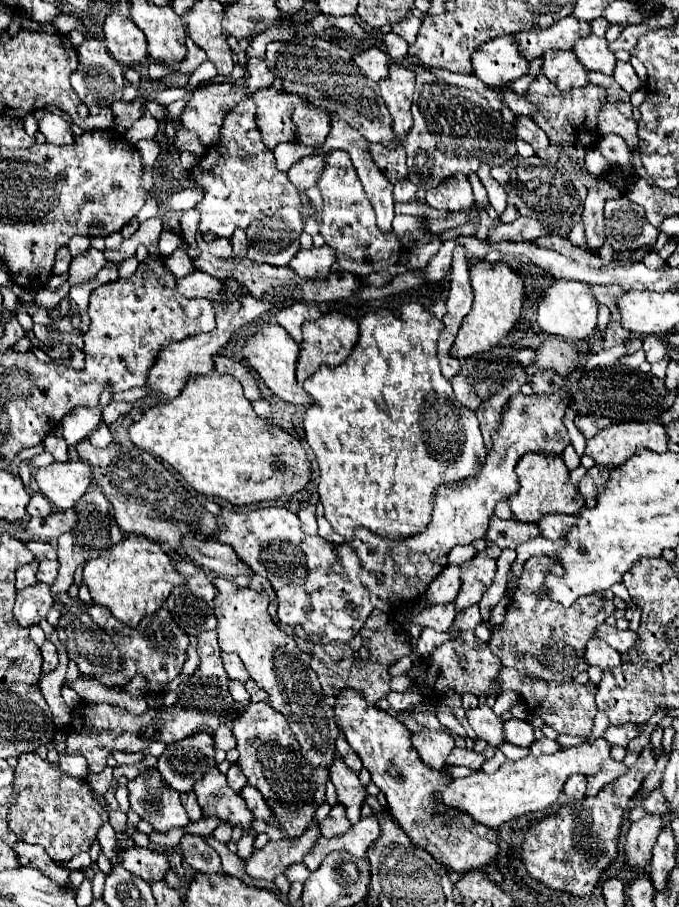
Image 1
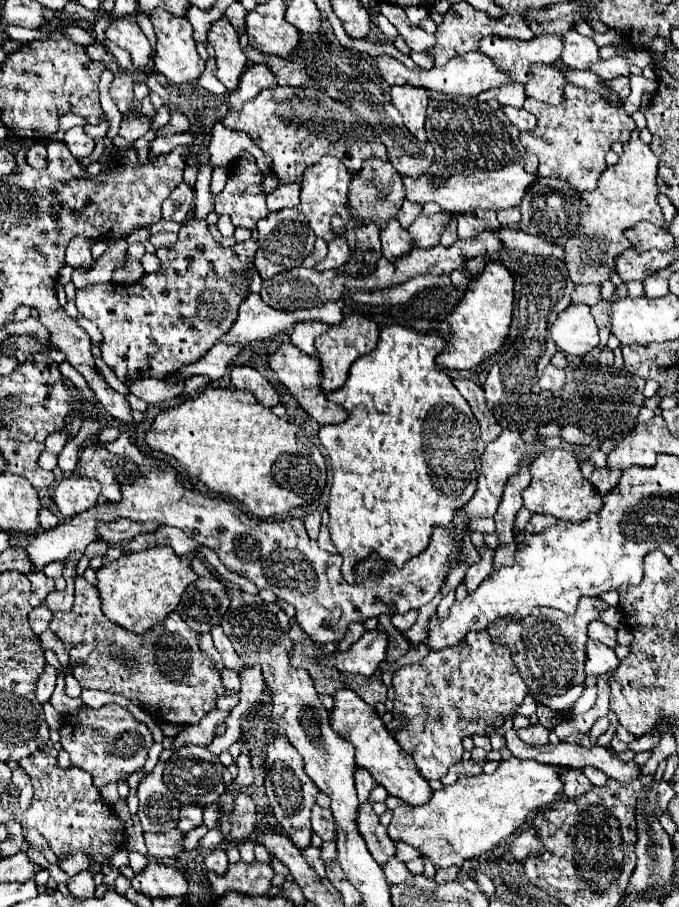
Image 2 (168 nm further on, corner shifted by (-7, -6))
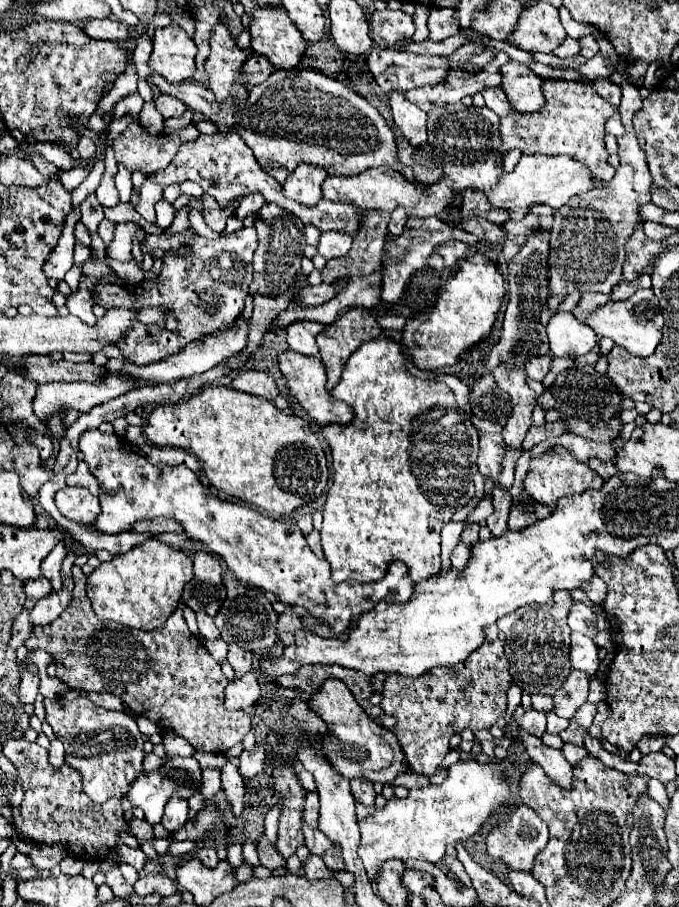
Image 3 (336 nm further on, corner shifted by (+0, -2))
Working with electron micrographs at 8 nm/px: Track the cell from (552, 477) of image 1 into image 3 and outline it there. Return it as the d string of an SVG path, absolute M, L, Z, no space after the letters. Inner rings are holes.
M553 447L553 453L547 451L537 459L531 459L527 477L525 477L525 491L539 503L547 507L555 507L557 499L567 497L567 495L581 495L587 489L600 489L603 485L603 479L587 465L579 463L565 447Z

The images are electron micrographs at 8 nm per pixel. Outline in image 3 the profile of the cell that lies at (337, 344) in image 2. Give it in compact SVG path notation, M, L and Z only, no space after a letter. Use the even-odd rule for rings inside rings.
M355 307L317 335L319 355L327 367L327 391L339 383L343 365L351 353L381 333L383 327L375 321L375 317L371 319L371 313L363 307Z

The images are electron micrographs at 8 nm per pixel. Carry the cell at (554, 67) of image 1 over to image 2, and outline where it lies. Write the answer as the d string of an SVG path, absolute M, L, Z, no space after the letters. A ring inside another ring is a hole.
M536 63L532 71L534 71L534 77L530 83L526 83L526 95L550 105L562 103L564 87L568 83L564 71L546 63Z

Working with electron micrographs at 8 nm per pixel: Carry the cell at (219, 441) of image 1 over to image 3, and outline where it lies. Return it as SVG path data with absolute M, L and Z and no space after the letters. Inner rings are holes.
M205 387L201 393L189 397L187 401L173 405L159 405L147 421L145 437L157 447L181 447L189 449L201 463L209 483L219 491L237 497L239 501L263 509L273 517L285 515L315 501L327 485L327 459L325 451L311 431L307 419L297 415L287 415L279 411L271 401L255 397L231 387Z

